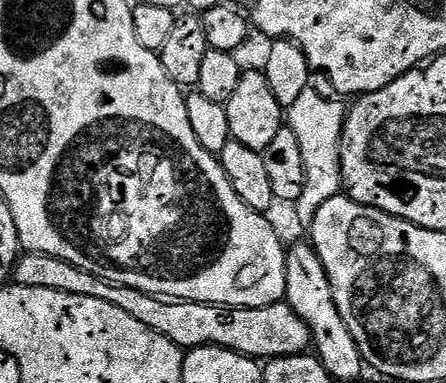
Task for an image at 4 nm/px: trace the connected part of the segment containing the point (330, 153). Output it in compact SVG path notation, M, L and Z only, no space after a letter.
M308 89L300 95L296 105L288 108L288 125L300 141L300 153L304 153L306 166L306 188L298 199L296 210L303 225L313 223L320 205L343 190L342 185L342 128L346 124L348 111L344 106L317 95Z

